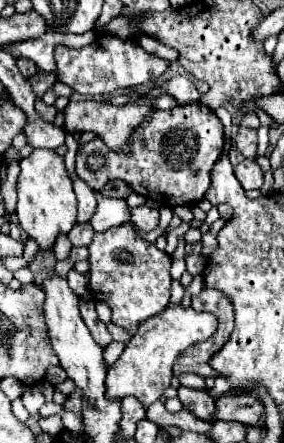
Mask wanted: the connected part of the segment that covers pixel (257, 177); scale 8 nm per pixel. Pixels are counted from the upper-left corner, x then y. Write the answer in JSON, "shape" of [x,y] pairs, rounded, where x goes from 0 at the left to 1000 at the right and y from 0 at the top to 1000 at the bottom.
{"shape":[[[849,363],[827,377],[827,395],[863,431],[919,427],[919,418],[926,418],[926,386],[898,363]]]}

